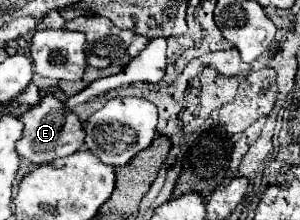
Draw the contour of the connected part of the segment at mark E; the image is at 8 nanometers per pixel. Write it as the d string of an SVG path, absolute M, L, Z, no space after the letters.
M52 95L42 97L42 101L36 107L26 111L22 115L22 123L24 123L24 137L18 141L16 149L20 157L32 161L34 165L46 165L58 157L72 155L84 143L84 129L78 117L70 109L66 109L62 101L58 101Z

